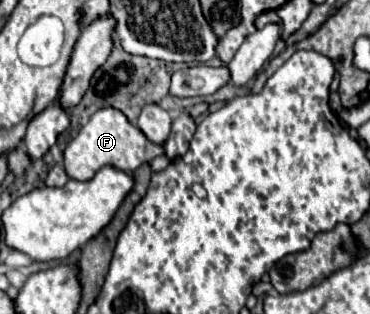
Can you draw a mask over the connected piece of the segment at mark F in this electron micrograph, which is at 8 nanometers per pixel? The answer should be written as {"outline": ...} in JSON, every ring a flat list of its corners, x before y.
{"outline":[[113,107,99,109,91,115,87,125,81,127,75,139,71,139,63,151,63,166,67,175,77,181,89,181,99,169,103,167,115,167,125,173,133,173,139,165,149,163,151,159,163,155,163,147,151,143,139,127,131,125,129,119,115,111]]}

